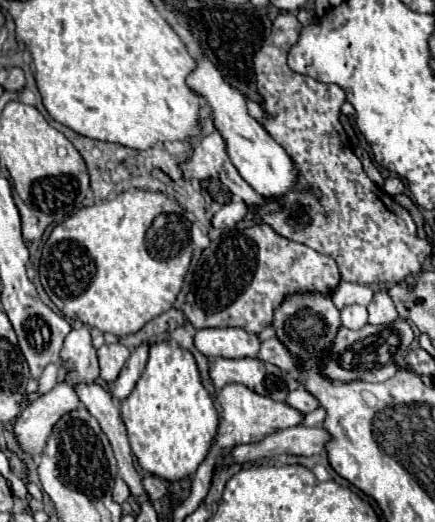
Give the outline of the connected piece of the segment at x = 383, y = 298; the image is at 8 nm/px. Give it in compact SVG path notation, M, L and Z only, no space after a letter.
M378 291L368 305L368 323L370 325L390 325L398 319L396 307L386 291Z

